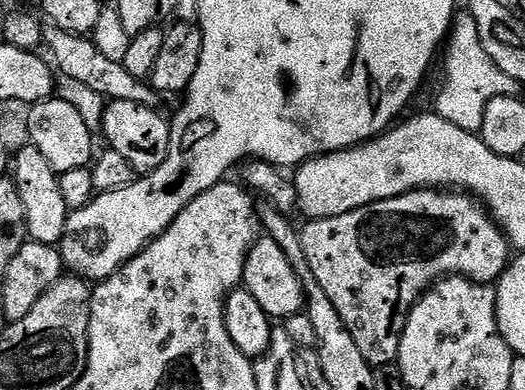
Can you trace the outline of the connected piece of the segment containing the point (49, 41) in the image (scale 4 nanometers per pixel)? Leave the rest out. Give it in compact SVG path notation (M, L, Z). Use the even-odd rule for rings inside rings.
M41 17L40 23L44 37L43 49L52 53L51 61L60 74L79 80L92 91L98 92L108 102L130 100L134 104L142 104L151 110L155 110L161 105L159 103L162 102L161 95L157 94L151 84L138 76L130 76L130 72L126 72L123 62L110 60L109 57L103 55L95 47L91 37L66 32L66 28L58 28L58 24L54 24L54 20L49 18Z

